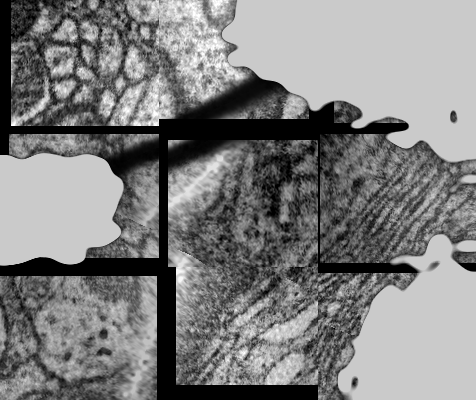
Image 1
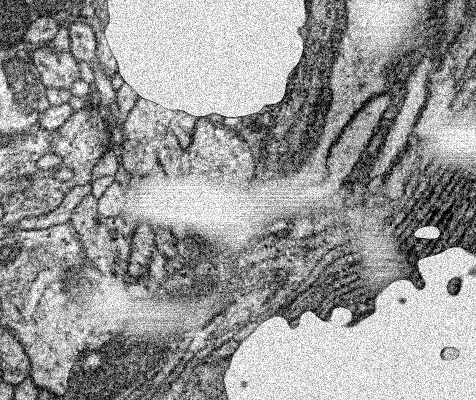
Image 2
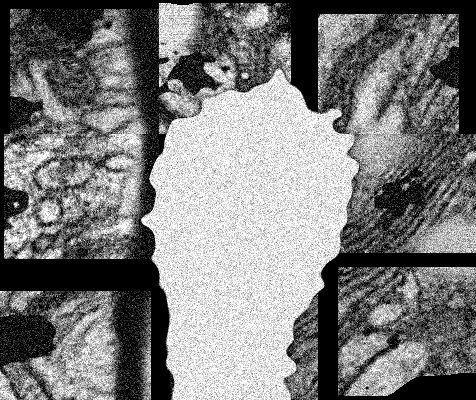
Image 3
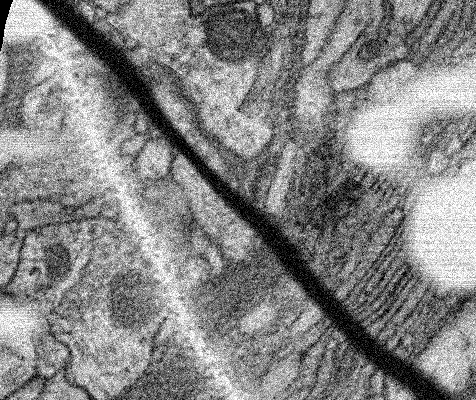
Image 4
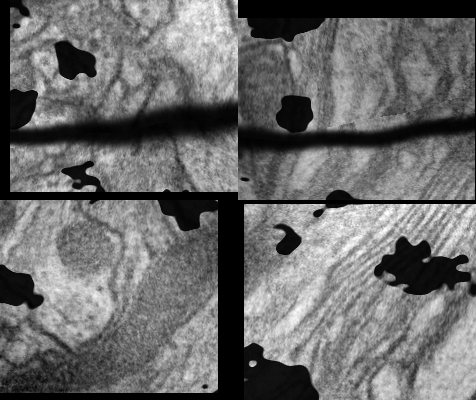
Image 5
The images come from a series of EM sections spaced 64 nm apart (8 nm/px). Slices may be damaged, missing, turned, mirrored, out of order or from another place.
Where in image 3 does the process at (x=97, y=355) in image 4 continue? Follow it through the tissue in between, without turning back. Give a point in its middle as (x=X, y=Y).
(x=92, y=328)

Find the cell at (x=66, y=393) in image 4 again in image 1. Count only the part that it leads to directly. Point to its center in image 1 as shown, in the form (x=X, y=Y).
(x=30, y=377)

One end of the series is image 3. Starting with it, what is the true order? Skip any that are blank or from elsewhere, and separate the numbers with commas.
3, 2, 1, 5, 4

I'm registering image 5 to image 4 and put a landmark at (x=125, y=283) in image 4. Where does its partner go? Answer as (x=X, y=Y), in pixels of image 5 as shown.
(x=71, y=238)

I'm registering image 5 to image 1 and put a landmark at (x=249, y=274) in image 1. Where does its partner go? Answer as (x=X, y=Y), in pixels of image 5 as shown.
(x=202, y=266)

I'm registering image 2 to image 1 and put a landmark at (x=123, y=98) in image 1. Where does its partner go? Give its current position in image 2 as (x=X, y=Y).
(x=120, y=101)

